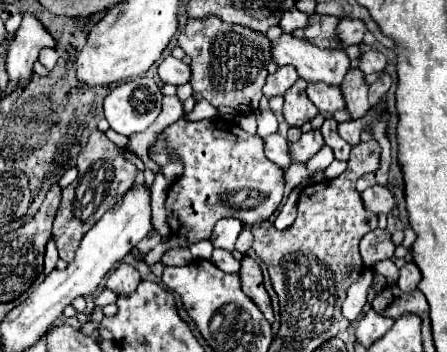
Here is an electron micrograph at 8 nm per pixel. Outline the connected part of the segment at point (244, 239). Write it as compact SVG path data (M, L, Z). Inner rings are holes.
M243 228L241 234L239 234L239 238L237 238L237 246L235 246L235 250L239 250L241 254L245 254L245 252L251 248L251 244L253 244L251 228Z

